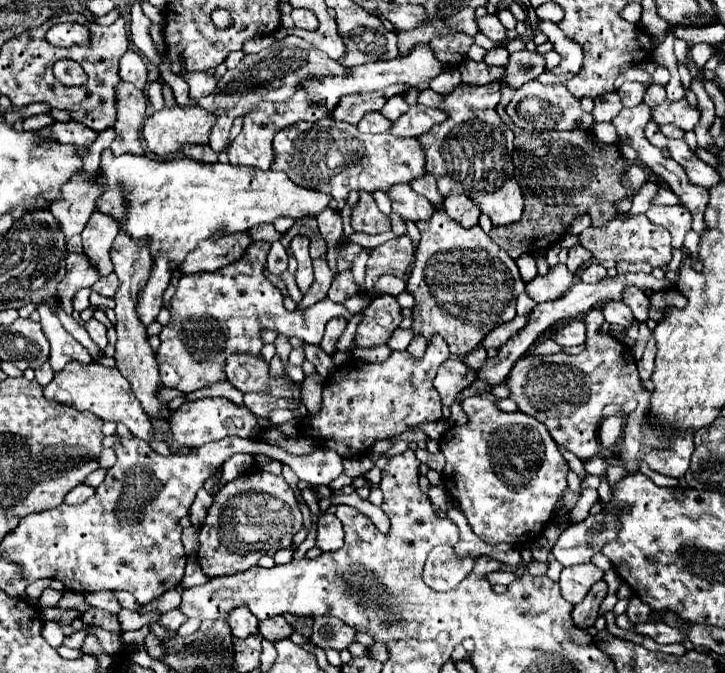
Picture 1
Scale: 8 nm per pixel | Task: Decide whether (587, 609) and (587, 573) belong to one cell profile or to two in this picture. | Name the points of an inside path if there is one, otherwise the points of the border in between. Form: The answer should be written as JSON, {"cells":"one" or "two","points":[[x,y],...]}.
{"cells":"two","points":[[574,604],[579,604],[583,601],[589,589],[592,589],[592,586],[597,581],[603,579]]}

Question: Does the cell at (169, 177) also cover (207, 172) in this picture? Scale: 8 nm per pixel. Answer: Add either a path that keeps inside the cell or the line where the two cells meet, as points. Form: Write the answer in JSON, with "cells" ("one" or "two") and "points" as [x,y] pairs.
{"cells":"one","points":[[188,172]]}

